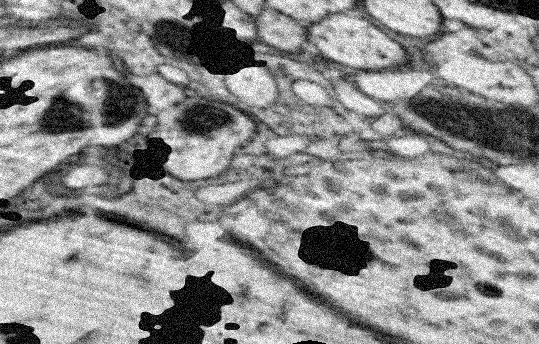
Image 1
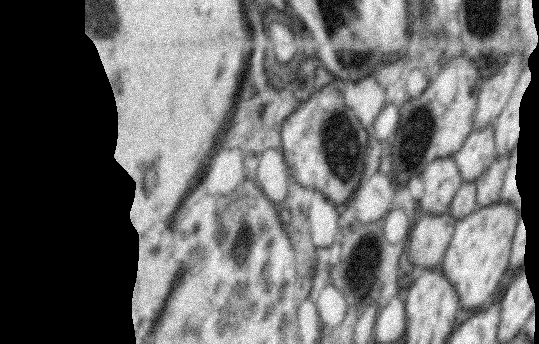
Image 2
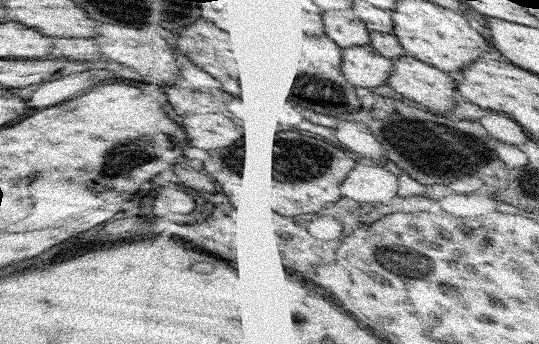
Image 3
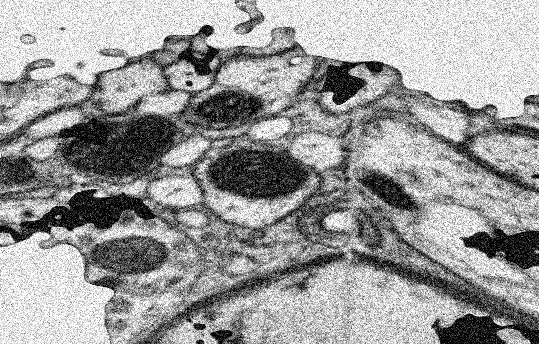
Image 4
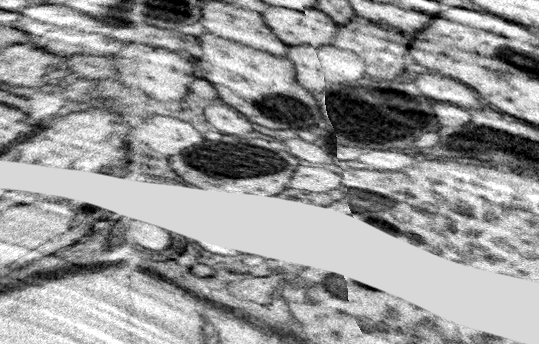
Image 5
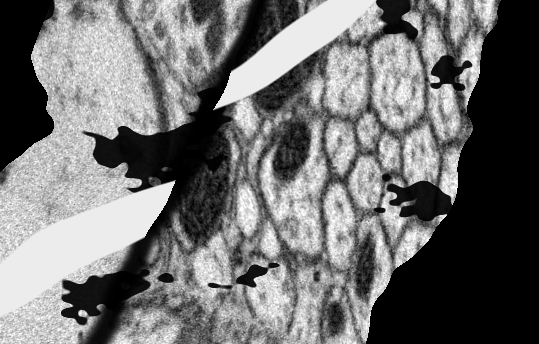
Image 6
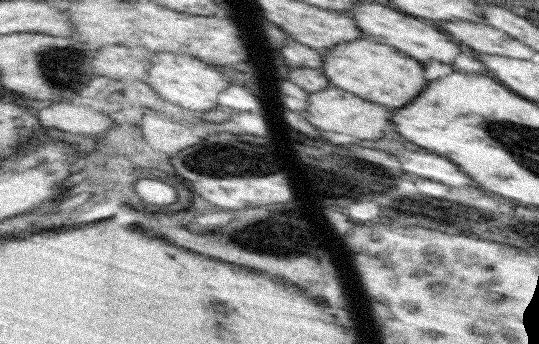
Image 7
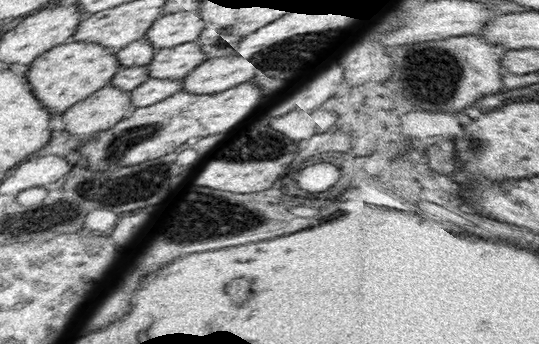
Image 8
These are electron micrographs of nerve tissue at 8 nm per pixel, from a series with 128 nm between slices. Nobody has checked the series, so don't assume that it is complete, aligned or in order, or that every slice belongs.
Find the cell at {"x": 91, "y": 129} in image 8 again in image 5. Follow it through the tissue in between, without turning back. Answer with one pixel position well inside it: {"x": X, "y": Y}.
{"x": 387, "y": 50}

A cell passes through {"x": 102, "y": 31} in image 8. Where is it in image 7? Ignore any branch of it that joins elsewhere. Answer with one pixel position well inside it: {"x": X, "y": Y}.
{"x": 323, "y": 29}

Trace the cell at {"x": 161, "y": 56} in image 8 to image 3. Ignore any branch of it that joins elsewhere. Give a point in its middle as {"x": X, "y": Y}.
{"x": 349, "y": 29}

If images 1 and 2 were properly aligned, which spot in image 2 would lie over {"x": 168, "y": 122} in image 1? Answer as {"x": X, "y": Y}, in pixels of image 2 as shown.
{"x": 343, "y": 115}

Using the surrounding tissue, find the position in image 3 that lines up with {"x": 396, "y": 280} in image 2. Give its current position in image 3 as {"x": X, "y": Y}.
{"x": 450, "y": 109}

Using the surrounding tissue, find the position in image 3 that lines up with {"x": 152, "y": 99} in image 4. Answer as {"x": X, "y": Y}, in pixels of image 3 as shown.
{"x": 414, "y": 103}

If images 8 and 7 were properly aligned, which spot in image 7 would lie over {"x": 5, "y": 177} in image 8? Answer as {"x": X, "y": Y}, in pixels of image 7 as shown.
{"x": 470, "y": 178}

